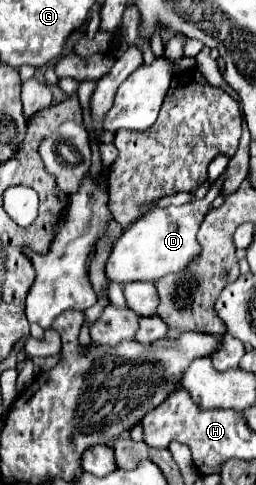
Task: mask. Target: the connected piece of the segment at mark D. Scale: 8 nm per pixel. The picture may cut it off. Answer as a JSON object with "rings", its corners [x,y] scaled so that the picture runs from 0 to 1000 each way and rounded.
{"rings":[[[844,375],[844,384],[828,384],[813,400],[781,412],[750,408],[734,421],[711,425],[594,429],[570,441],[555,441],[531,458],[516,458],[430,515],[430,528],[406,548],[414,573],[461,586],[492,586],[523,577],[602,581],[648,565],[688,565],[695,557],[711,557],[711,548],[734,548],[781,524],[766,478],[797,445],[820,437],[828,416],[852,404],[852,388],[859,375]]]}

